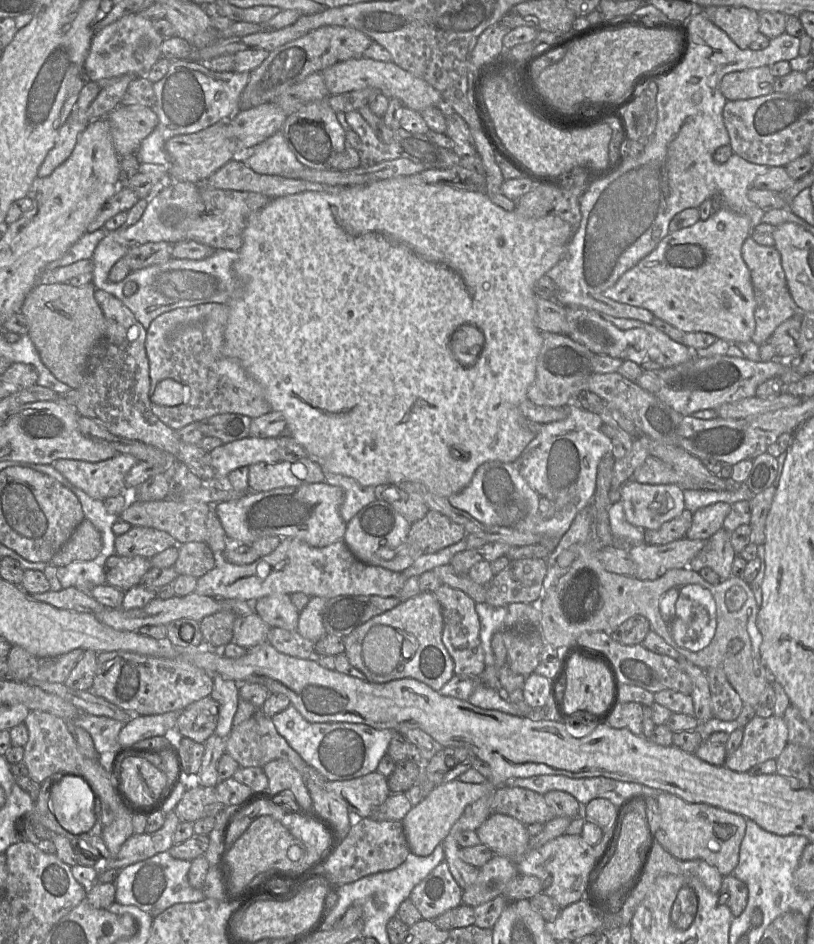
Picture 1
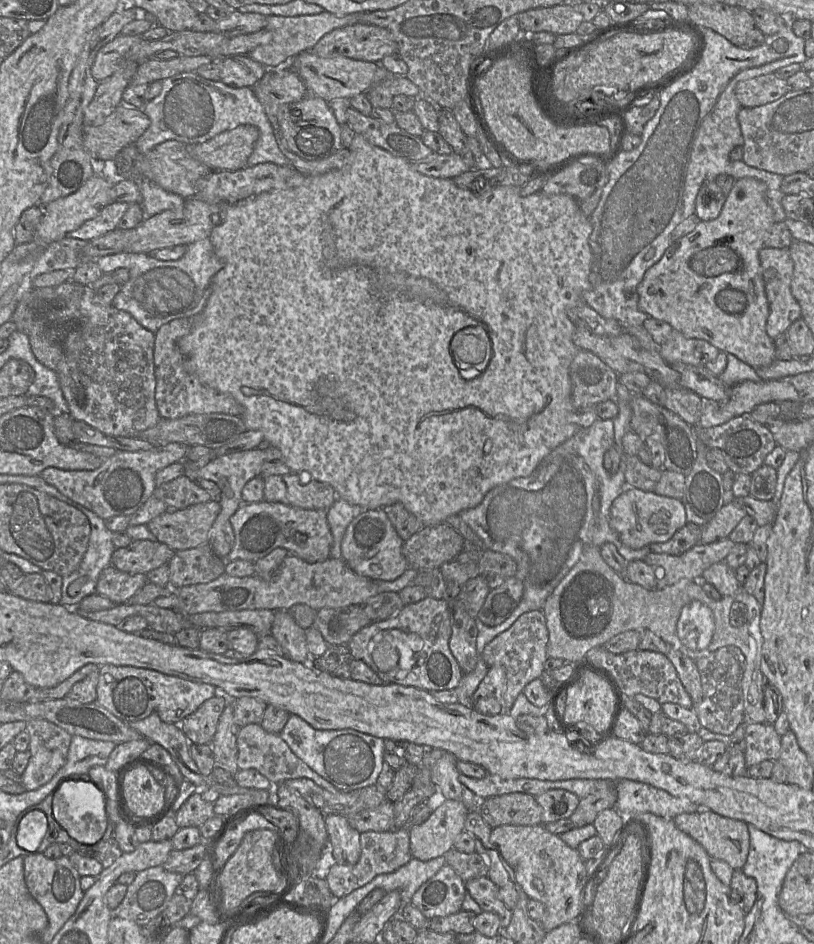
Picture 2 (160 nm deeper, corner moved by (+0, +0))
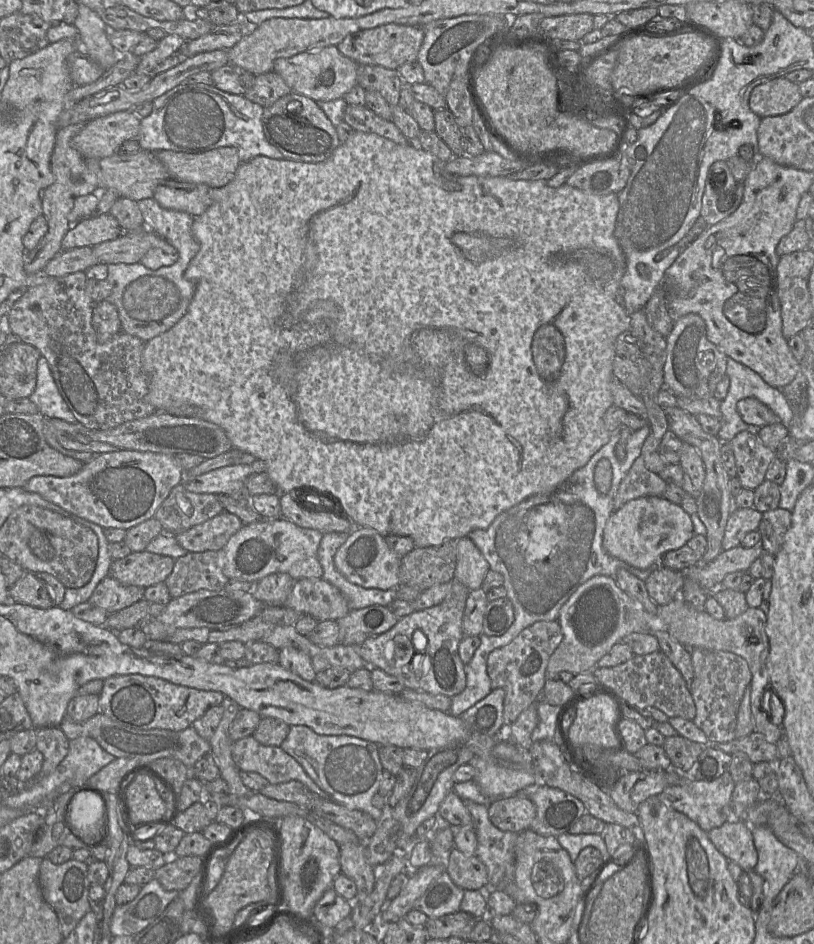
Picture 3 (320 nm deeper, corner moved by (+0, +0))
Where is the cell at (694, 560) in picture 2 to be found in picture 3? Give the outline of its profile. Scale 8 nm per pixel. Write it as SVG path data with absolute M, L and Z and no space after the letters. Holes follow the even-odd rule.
M762 543L751 548L737 546L723 550L712 562L704 566L693 566L684 570L684 578L691 578L707 591L721 587L724 578L732 572L748 572L751 564L761 558L764 552Z

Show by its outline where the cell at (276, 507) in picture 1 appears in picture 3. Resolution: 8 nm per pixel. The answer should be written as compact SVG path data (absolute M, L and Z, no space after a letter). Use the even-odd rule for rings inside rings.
M262 519L258 522L243 525L231 536L220 551L223 573L229 579L256 583L265 576L282 572L293 579L321 578L323 568L317 556L323 533L319 530L302 528L285 519Z

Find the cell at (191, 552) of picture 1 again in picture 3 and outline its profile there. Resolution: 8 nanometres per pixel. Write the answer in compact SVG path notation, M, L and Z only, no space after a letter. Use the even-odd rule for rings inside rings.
M208 550L177 558L165 583L171 598L177 598L199 590L223 590L228 580L222 571L220 552Z

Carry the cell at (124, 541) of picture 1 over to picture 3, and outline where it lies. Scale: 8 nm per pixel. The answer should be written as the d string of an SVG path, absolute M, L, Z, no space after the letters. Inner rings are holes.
M144 550L112 560L109 574L122 584L147 588L165 582L174 564L172 557Z

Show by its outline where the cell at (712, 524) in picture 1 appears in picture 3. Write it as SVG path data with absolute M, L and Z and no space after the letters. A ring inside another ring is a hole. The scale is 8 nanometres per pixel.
M734 508L725 527L722 541L723 550L741 546L747 533L758 530L762 513L752 508Z

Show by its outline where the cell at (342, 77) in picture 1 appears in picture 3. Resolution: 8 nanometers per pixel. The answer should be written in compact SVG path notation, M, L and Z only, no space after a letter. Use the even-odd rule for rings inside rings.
M327 46L316 51L298 53L288 58L278 58L273 71L279 74L291 91L314 101L343 98L357 83L358 63L340 53L337 46Z

